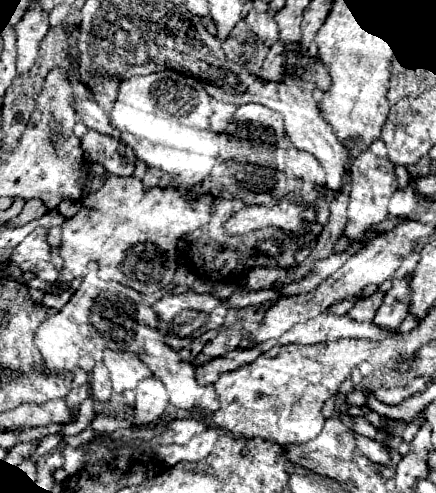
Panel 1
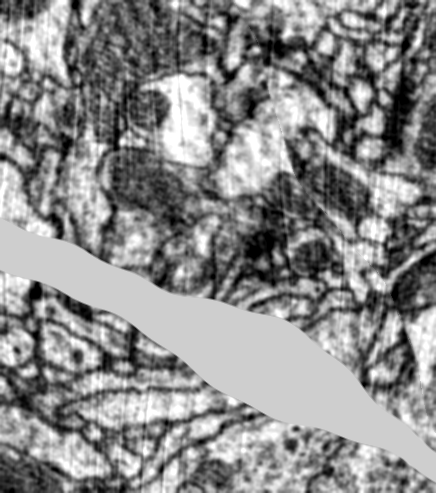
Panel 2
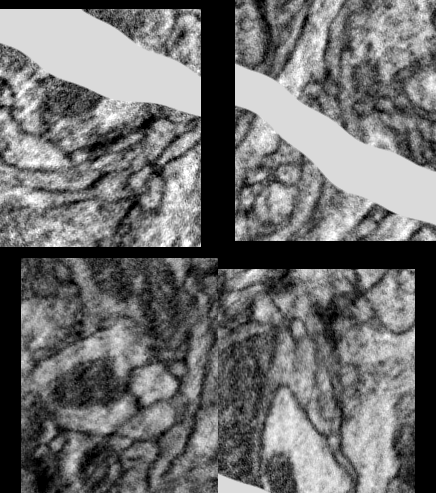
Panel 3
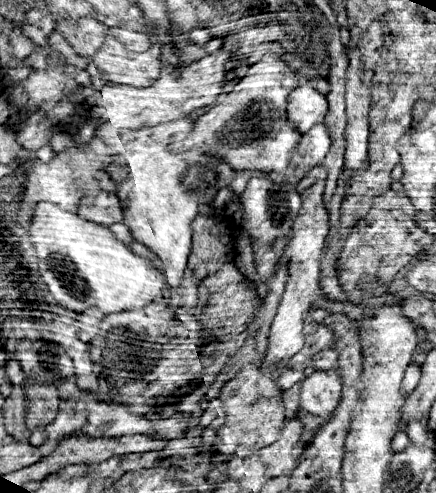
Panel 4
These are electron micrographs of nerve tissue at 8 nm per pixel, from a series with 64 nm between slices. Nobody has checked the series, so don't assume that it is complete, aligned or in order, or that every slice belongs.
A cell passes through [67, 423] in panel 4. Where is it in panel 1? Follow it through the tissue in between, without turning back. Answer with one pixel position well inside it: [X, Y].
[315, 16]

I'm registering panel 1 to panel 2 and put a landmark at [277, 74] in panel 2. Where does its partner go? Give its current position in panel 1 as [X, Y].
[94, 202]

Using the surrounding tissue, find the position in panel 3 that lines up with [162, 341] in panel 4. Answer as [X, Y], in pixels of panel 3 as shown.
[131, 25]

